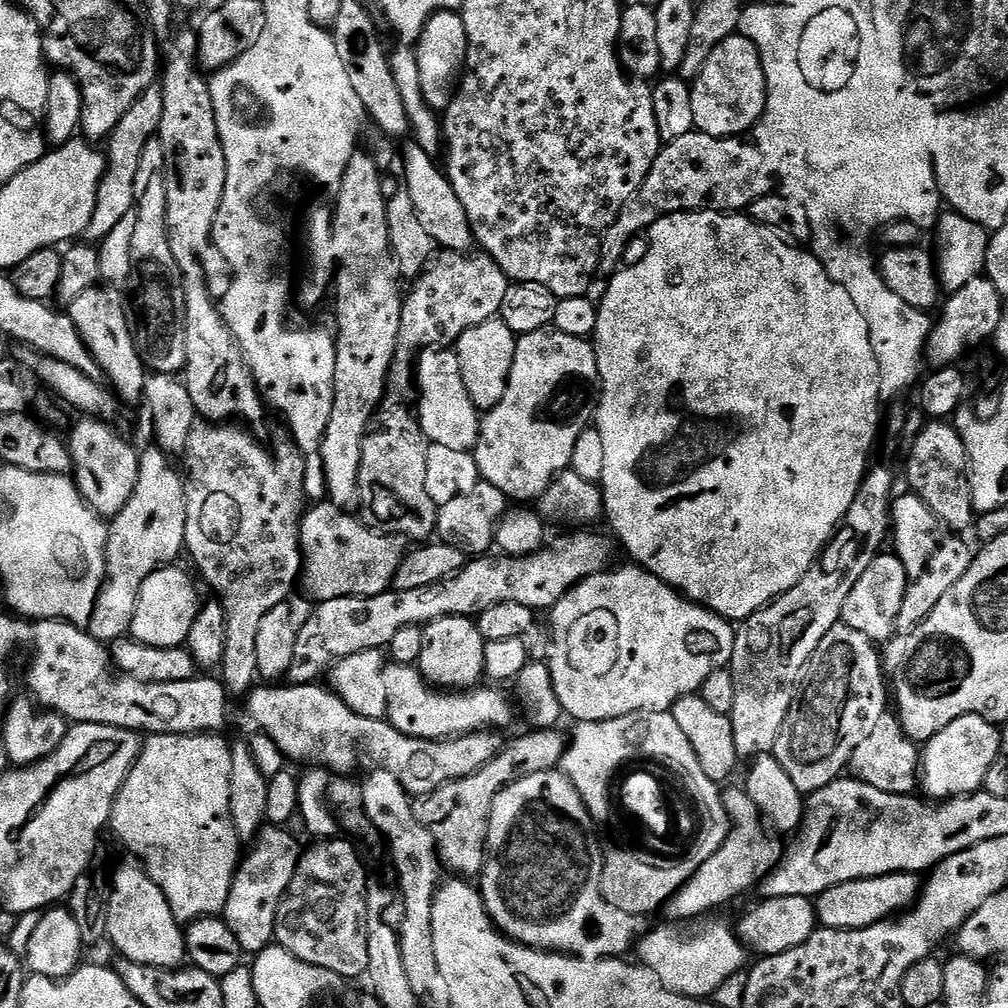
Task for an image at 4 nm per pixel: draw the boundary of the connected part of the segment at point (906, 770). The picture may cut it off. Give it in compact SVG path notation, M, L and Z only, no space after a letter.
M886 710L878 718L878 726L866 734L866 739L854 750L850 772L855 779L875 786L886 794L911 796L917 791L918 777L922 772L922 752L917 741L912 740L902 730L895 711Z

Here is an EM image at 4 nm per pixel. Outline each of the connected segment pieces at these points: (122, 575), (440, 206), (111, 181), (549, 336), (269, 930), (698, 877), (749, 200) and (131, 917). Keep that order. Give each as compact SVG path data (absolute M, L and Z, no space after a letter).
M150 446L140 452L140 469L138 482L134 492L130 494L130 502L122 506L117 516L111 517L108 524L108 541L104 551L104 584L100 588L98 598L94 602L94 614L90 614L90 622L86 626L89 634L101 642L115 642L129 635L134 618L134 606L138 602L138 594L142 590L142 582L150 578L160 568L177 563L176 560L185 551L186 538L186 498L184 497L184 480L181 473L171 464L173 462L167 452L156 446Z
M415 142L404 148L404 176L402 184L414 201L414 210L426 226L426 232L441 249L449 252L467 252L473 247L474 237L462 202L454 194L454 186L448 180L445 169L436 165L437 161Z
M153 86L147 88L134 102L126 114L122 114L122 122L114 126L111 136L107 137L106 163L104 165L104 177L100 180L96 205L86 226L84 236L89 241L99 242L114 230L114 226L128 216L136 202L136 179L138 178L138 166L142 162L142 150L146 148L146 142L153 139L159 133L162 122L162 94L160 88Z
M549 326L537 330L534 333L526 333L521 335L516 341L516 353L514 354L514 366L510 366L510 378L506 386L506 394L502 398L502 402L498 402L498 406L494 406L489 412L483 413L480 422L480 437L474 449L476 465L480 471L481 481L490 486L498 486L498 490L502 490L502 494L508 497L509 501L528 502L524 500L539 501L540 495L547 490L553 480L565 471L572 463L572 455L574 454L574 442L578 442L578 438L583 434L586 424L580 419L584 416L584 411L589 411L590 400L588 404L587 396L594 392L594 382L599 381L598 374L598 358L596 357L595 347L585 338L574 338L570 334L562 334L556 331L555 327Z
M265 826L256 833L255 840L251 841L252 848L243 853L242 859L236 869L236 876L230 886L230 898L226 902L222 919L230 926L230 930L238 938L241 949L245 953L257 954L273 943L276 935L276 911L288 893L290 882L296 873L296 867L302 855L301 845L296 845L296 840L284 829L284 826Z
M725 787L723 797L731 824L729 836L721 849L702 862L697 872L674 893L671 900L667 901L666 912L673 916L669 916L673 921L692 922L697 918L707 917L704 916L707 912L738 899L743 892L748 892L751 888L753 891L763 877L775 869L786 851L785 845L780 845L775 840L777 837L770 831L760 815L758 806L754 806L743 787Z
M693 130L682 138L665 143L650 174L642 182L635 196L622 206L614 226L608 228L602 245L602 268L608 274L621 267L620 259L628 243L636 235L647 233L654 222L675 212L730 212L743 213L758 198L769 195L774 180L768 177L769 161L765 160L755 143L744 138L711 136Z
M139 863L120 864L116 873L110 876L108 894L108 927L107 939L112 940L119 955L130 962L138 962L155 968L179 968L186 960L186 932L178 923L174 910L170 910L170 902L166 902L166 894L150 878L150 874Z

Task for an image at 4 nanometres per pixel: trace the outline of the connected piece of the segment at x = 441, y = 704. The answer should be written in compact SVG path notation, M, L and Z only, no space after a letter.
M385 663L380 687L388 723L394 726L394 730L402 730L402 734L414 738L447 740L463 736L465 732L479 732L489 726L504 730L512 720L512 712L514 716L513 705L508 705L498 693L483 686L471 690L441 690L429 684L420 669L411 664Z

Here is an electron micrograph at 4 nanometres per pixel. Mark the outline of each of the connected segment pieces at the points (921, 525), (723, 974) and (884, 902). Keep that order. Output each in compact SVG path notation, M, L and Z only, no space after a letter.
M915 494L897 495L890 509L890 540L896 543L894 554L906 570L908 585L906 598L902 598L902 610L896 615L896 628L901 633L916 628L942 602L942 598L966 574L972 565L973 549L968 549L963 535L957 534L926 506L922 497Z
M672 922L667 923L653 932L645 931L638 940L639 963L650 969L666 990L679 996L688 996L691 1000L711 998L718 986L726 982L726 978L745 967L745 945L739 935L733 929L731 932L726 925L700 922L695 926L677 926Z
M891 872L889 876L846 882L815 897L816 919L826 928L865 928L907 909L921 887L921 881L911 872Z

